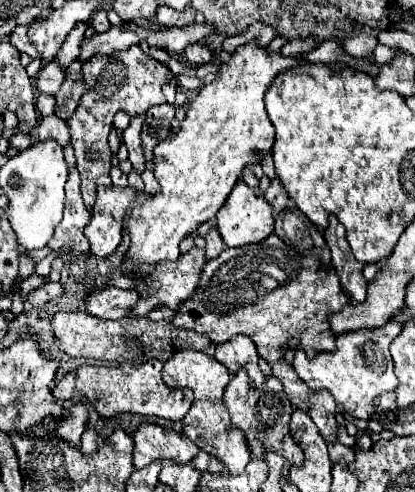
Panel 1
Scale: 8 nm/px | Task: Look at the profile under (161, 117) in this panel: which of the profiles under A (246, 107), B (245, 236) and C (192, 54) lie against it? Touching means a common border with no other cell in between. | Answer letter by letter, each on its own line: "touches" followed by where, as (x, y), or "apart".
A: touches (164, 140)
B: apart
C: apart

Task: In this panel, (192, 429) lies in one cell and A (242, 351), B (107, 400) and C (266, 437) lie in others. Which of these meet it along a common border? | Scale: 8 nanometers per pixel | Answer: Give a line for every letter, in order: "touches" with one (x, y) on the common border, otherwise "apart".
A: touches (223, 364)
B: touches (178, 388)
C: touches (231, 419)

